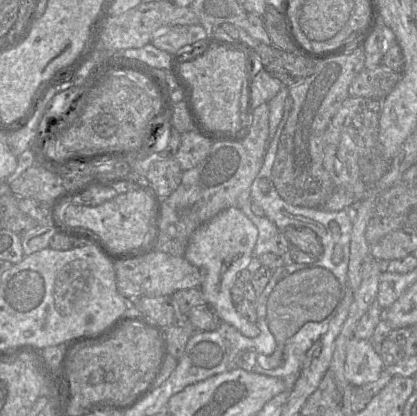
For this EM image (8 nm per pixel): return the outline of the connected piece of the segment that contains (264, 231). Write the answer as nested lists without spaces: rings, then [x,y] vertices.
[[[247,201],[240,209],[257,227],[258,237],[253,249],[253,256],[260,257],[264,253],[280,255],[285,265],[293,263],[289,253],[280,250],[277,243],[277,236],[280,230],[265,216],[257,216],[251,209],[252,201]]]

